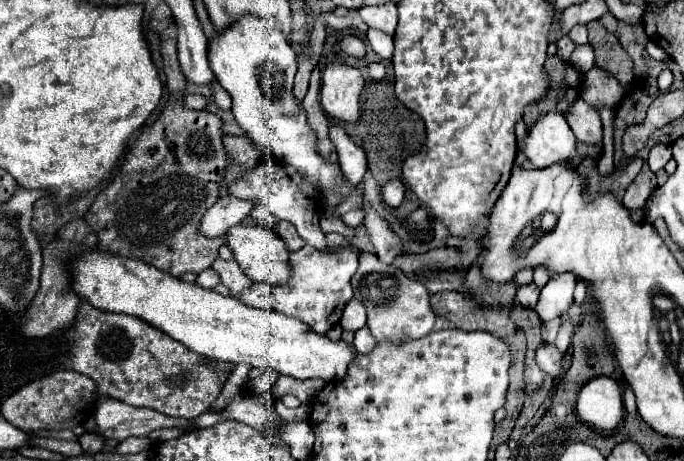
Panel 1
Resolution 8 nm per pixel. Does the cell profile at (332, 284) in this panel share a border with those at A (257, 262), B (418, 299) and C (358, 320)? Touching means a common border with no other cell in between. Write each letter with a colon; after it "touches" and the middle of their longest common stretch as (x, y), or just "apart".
A: touches (281, 283)
B: touches (354, 274)
C: touches (343, 310)

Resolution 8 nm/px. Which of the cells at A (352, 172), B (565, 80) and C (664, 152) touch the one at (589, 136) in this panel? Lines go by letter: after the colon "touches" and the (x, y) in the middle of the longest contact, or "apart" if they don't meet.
A: apart
B: touches (571, 106)
C: apart

